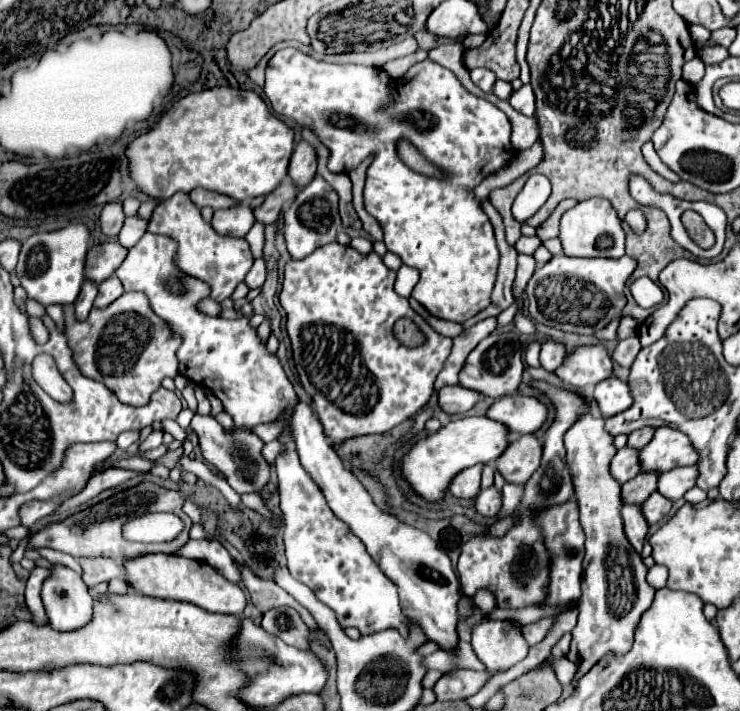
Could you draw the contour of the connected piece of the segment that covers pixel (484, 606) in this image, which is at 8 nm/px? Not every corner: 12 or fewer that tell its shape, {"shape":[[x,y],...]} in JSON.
{"shape":[[476,593],[474,603],[482,613],[494,609],[494,597]]}

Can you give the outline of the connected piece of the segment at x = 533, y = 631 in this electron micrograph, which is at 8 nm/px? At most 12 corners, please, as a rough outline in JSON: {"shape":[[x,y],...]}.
{"shape":[[552,617],[524,627],[528,645],[540,643],[552,627]]}

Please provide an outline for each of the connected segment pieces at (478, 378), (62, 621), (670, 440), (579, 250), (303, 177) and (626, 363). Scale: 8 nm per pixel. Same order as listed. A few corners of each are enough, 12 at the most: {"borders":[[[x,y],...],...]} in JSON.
{"borders":[[[514,333],[482,339],[460,385],[512,395],[524,373]],[[60,563],[42,585],[42,603],[58,631],[92,617],[86,583]],[[660,427],[640,451],[642,471],[694,465],[686,433]],[[608,199],[566,211],[560,241],[570,257],[622,257],[626,235]],[[300,141],[288,175],[302,189],[318,167],[316,149]],[[638,337],[618,343],[612,359],[630,367],[640,351]]]}

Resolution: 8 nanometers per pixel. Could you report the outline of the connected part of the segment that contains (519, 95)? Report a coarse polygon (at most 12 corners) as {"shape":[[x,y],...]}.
{"shape":[[530,85],[510,95],[510,105],[522,115],[536,113],[536,97]]}

